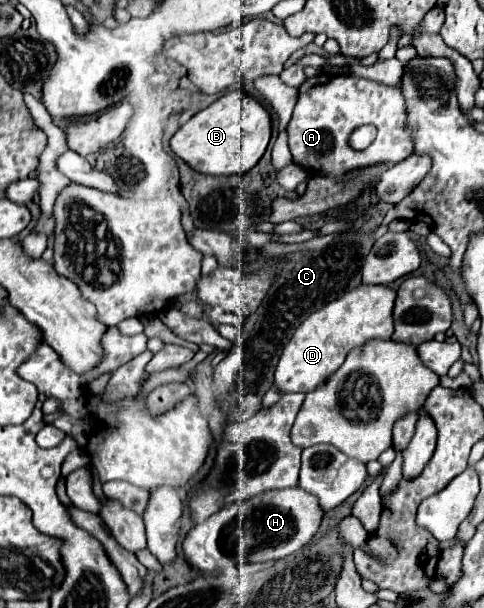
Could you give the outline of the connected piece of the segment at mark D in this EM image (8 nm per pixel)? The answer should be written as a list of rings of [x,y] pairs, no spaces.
[[[358,286],[358,290],[344,292],[334,302],[316,310],[306,318],[292,340],[286,344],[280,362],[274,372],[274,388],[280,394],[288,392],[314,392],[318,386],[342,366],[346,354],[364,346],[370,340],[388,340],[394,332],[390,322],[390,310],[394,308],[396,292],[390,286]]]

